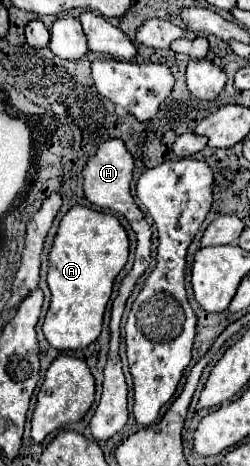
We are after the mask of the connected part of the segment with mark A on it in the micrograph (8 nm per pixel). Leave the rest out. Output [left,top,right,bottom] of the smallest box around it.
[42,206,130,352]

